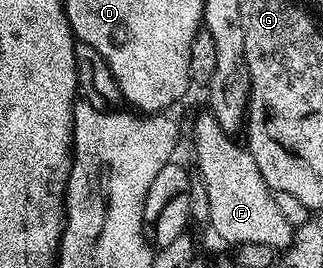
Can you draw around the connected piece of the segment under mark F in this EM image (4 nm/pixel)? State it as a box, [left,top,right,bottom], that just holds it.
[192,112,294,252]

